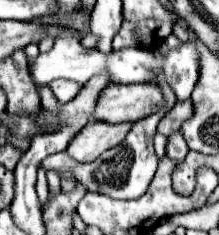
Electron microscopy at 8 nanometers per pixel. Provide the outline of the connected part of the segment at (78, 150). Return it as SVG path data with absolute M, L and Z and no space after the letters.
M89 122L73 136L73 140L69 142L65 152L73 160L89 164L107 148L119 144L125 138L129 128L131 128L131 122L119 124L119 126L117 124L111 126L111 124L103 124L103 122Z

